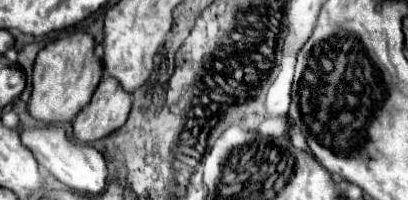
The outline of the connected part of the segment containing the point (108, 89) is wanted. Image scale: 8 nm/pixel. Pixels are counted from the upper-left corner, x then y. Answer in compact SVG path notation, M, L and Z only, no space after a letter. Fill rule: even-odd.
M105 76L97 86L91 102L77 114L73 122L75 140L89 144L93 140L105 138L127 122L129 112L131 94L125 92L115 78Z

